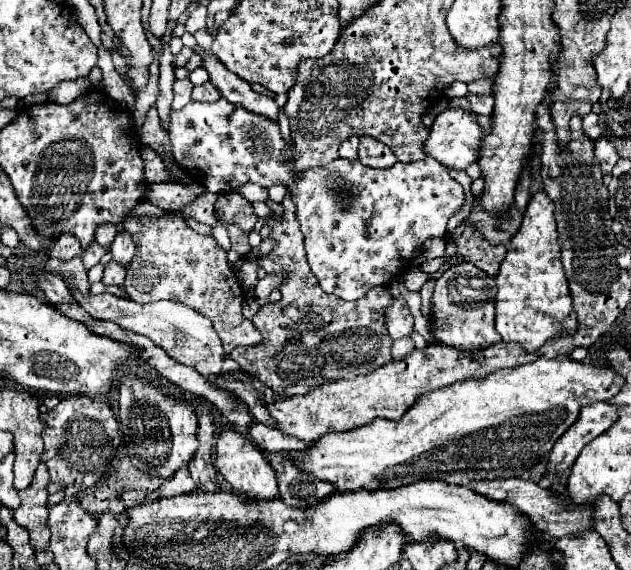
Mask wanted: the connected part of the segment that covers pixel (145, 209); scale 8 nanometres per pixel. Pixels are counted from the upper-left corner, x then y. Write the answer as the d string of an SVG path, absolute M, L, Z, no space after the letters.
M140 201L140 205L134 209L134 215L154 215L154 217L166 217L166 211L160 211L158 207L150 205L148 201Z

